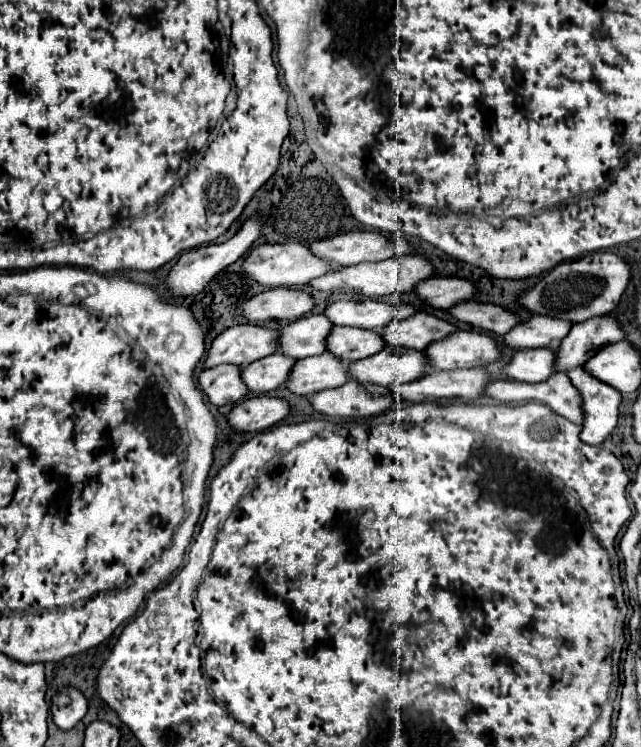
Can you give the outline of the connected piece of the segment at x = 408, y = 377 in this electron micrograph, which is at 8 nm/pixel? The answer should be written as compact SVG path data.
M384 347L380 353L350 363L352 379L362 383L378 383L378 385L400 385L404 381L416 381L428 371L428 359L424 351L416 349L388 349Z

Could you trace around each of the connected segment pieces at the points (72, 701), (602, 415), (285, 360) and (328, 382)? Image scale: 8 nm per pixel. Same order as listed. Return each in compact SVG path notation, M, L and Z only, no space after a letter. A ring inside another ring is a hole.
M66 687L52 697L52 717L60 729L72 729L88 711L88 699L76 687Z
M580 365L580 369L570 369L568 377L584 399L584 429L580 439L588 445L600 445L616 427L622 395L618 389L584 373L584 365Z
M274 353L270 357L246 365L242 369L242 379L250 391L268 393L284 385L284 377L288 377L288 369L292 369L292 357Z
M332 353L298 359L286 387L298 395L314 395L318 391L348 383L348 363L338 361Z

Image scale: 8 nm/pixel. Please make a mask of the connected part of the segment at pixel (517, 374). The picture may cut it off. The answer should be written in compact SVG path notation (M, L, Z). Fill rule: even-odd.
M552 347L518 351L504 373L516 381L544 381L556 373L556 351Z

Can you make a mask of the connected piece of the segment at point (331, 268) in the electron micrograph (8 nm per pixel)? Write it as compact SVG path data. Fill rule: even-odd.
M284 243L284 245L258 245L244 259L244 273L268 287L306 287L308 281L322 277L324 273L334 273L338 265L328 261L320 261L320 257L312 255L310 249L302 243Z

